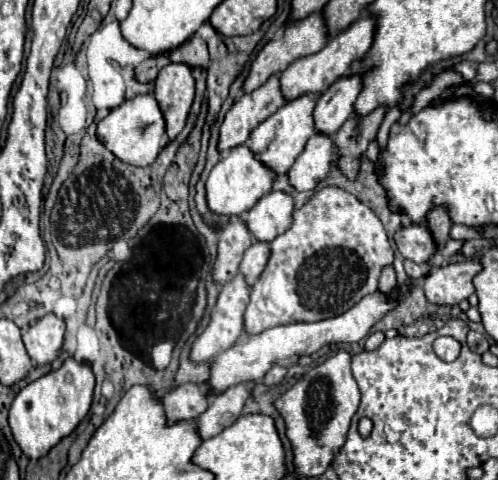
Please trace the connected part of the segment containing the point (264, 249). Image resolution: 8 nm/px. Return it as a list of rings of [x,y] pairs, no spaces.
[[[254,242],[244,252],[244,258],[240,262],[240,274],[244,274],[244,280],[248,280],[250,288],[260,278],[260,272],[264,270],[264,266],[268,262],[268,256],[270,256],[270,248],[268,248],[266,242]]]

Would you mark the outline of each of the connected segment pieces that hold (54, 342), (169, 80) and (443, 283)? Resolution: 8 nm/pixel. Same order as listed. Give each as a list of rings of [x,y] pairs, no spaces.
[[[46,314],[44,318],[36,320],[24,330],[22,340],[28,356],[36,364],[50,364],[62,348],[64,320],[60,320],[54,314]]]
[[[164,66],[154,82],[154,96],[166,120],[168,140],[174,140],[186,124],[186,116],[194,100],[194,78],[190,66]]]
[[[470,258],[444,268],[432,268],[424,284],[424,294],[430,304],[454,306],[466,300],[472,292],[472,278],[482,270],[478,258]]]

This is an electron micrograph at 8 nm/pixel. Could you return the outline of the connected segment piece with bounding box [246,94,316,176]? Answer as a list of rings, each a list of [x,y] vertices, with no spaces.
[[[304,94],[282,108],[278,108],[270,118],[260,122],[248,136],[246,146],[248,150],[260,160],[264,166],[268,166],[276,176],[288,174],[290,166],[298,158],[298,154],[304,150],[306,140],[314,134],[314,124],[312,124],[312,110],[314,110],[314,98],[312,94]]]

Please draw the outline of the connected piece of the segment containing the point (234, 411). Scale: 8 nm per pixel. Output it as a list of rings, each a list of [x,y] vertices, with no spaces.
[[[252,382],[236,384],[236,386],[228,388],[228,390],[222,392],[222,394],[210,396],[208,410],[202,412],[202,414],[194,420],[196,430],[198,430],[198,436],[200,436],[202,440],[208,440],[208,438],[220,434],[224,428],[232,426],[232,424],[236,422],[236,418],[240,416],[242,406],[244,406],[246,398],[250,396],[252,386],[254,386]]]

